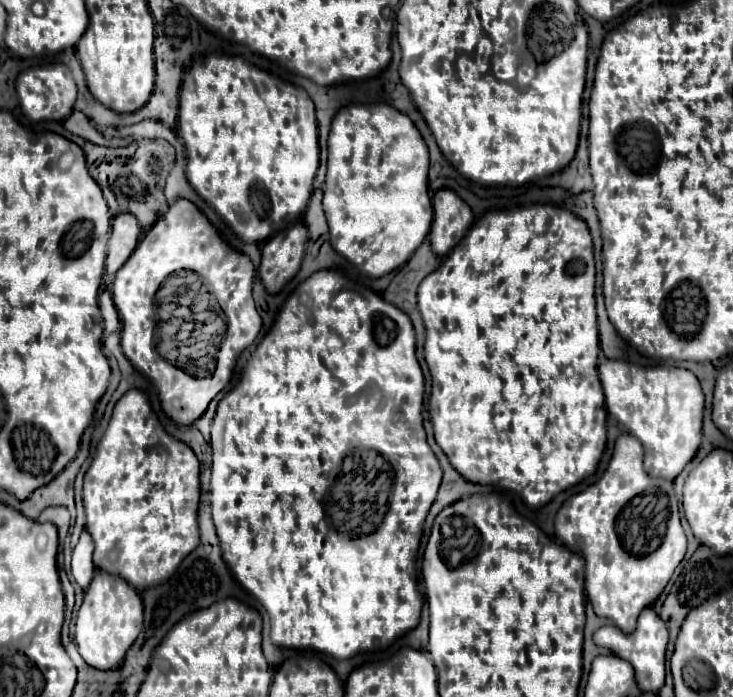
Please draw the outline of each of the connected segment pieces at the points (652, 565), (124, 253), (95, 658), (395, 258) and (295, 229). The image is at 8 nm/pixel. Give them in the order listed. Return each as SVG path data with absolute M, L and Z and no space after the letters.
M622 434L602 478L566 500L554 518L556 536L562 544L572 552L582 552L586 558L586 596L594 612L614 620L622 632L636 628L638 614L662 594L686 554L682 524L680 520L668 520L670 516L680 516L672 482L650 478L642 468L640 442L630 434Z
M118 214L112 220L106 256L106 274L116 274L118 268L130 258L140 238L140 226L132 214Z
M96 570L84 594L84 602L78 610L76 620L74 642L78 646L80 656L98 670L118 668L124 660L126 650L132 646L140 630L142 630L142 600L138 592L132 586L128 586L124 578Z
M376 102L376 104L346 106L334 116L332 122L334 122L334 130L330 130L330 138L328 138L328 172L326 172L326 188L324 188L324 212L326 212L328 226L330 226L330 242L332 242L332 248L338 254L342 254L352 264L356 264L364 274L368 274L372 278L380 278L380 276L396 270L404 262L408 262L408 258L416 252L416 248L424 242L426 234L430 232L432 200L430 200L430 194L428 194L428 148L426 148L418 128L414 126L414 122L390 104Z
M294 224L288 230L272 236L262 246L262 264L258 274L270 294L280 288L298 272L308 242L308 230L304 224Z

